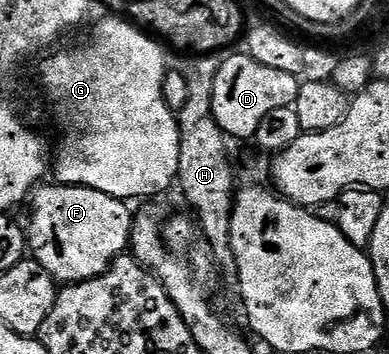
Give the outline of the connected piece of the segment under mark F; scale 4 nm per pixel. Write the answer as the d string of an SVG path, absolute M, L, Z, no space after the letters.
M43 182L36 187L33 195L30 197L29 205L31 204L31 225L26 225L25 239L30 255L33 259L47 271L52 278L54 278L60 285L66 286L68 284L80 284L86 280L97 278L101 274L105 274L105 270L113 263L117 257L124 255L128 251L131 243L131 225L133 223L133 212L128 201L118 200L109 194L101 194L101 190L93 190L92 188L82 188L79 184L61 184L58 182Z

